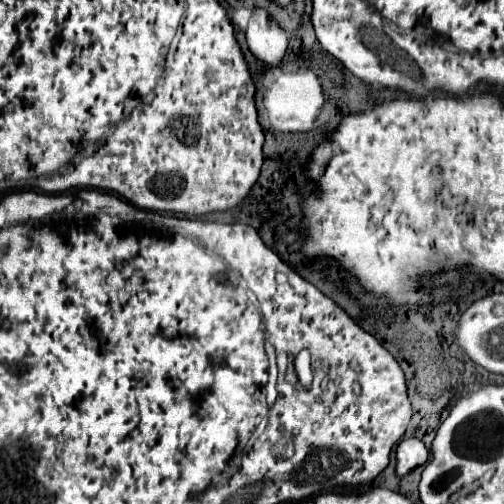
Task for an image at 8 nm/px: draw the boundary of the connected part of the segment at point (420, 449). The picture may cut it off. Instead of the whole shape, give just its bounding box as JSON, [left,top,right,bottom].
[395,438,429,478]

